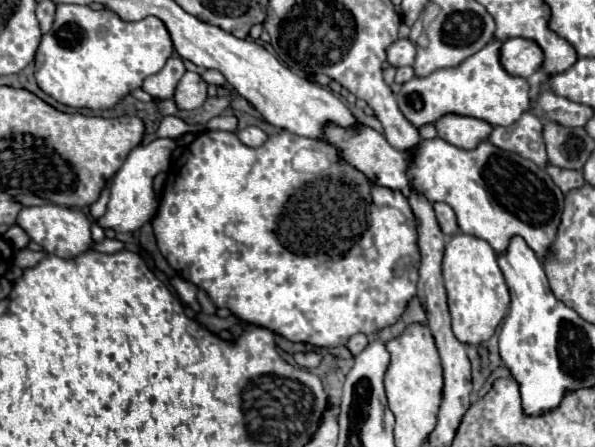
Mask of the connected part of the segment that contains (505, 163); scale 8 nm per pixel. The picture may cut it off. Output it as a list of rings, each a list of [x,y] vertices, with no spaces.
[[[433,138],[415,148],[407,174],[431,202],[445,202],[455,210],[461,232],[487,240],[499,256],[507,252],[511,238],[521,236],[539,260],[547,260],[557,240],[565,196],[531,160],[499,150],[491,142],[481,142],[475,150],[461,150],[443,138]]]

